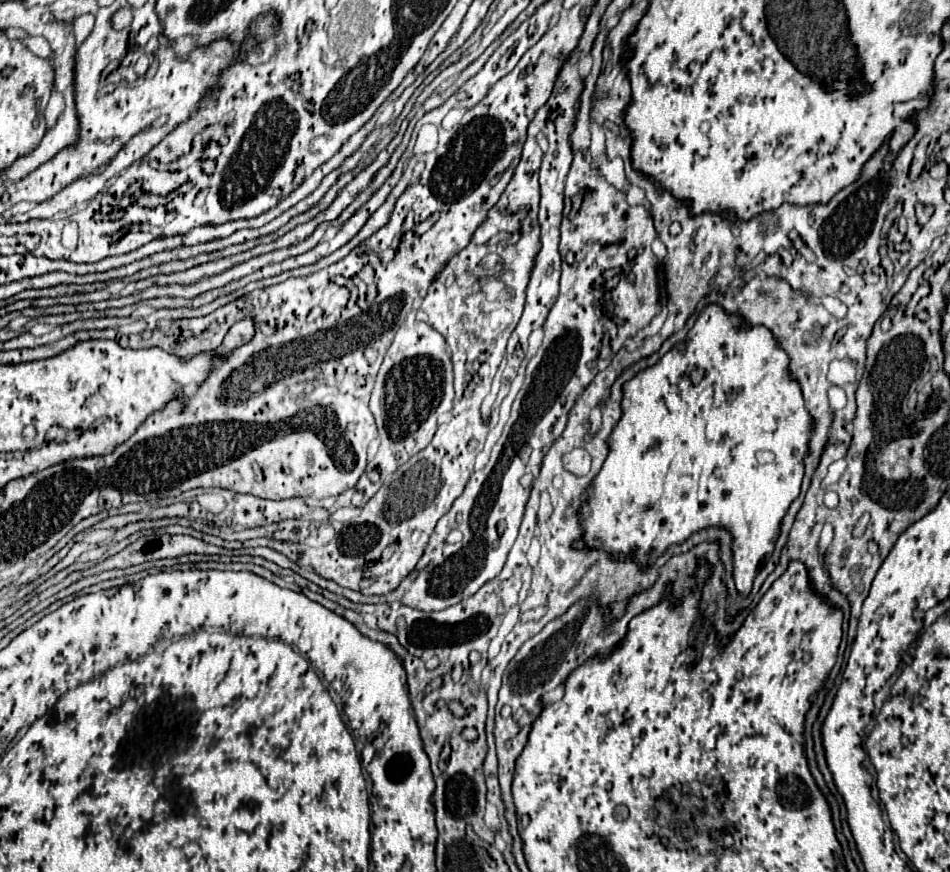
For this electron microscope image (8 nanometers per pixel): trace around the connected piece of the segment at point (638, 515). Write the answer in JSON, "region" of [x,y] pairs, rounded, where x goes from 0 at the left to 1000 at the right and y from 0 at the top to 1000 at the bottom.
{"region":[[[745,350],[737,359],[737,364],[735,364],[731,377],[724,382],[724,386],[726,386],[726,391],[722,393],[720,407],[716,407],[712,400],[707,400],[695,412],[695,416],[691,416],[684,423],[674,425],[667,435],[663,435],[657,442],[657,458],[655,458],[657,476],[640,503],[642,522],[638,524],[629,547],[621,556],[621,561],[617,565],[617,577],[611,584],[611,602],[615,604],[615,616],[606,623],[606,627],[615,627],[615,625],[617,627],[636,627],[636,632],[640,632],[644,639],[655,639],[661,632],[669,632],[676,646],[684,646],[693,636],[697,636],[705,623],[716,623],[716,620],[724,618],[726,611],[739,607],[739,604],[762,602],[768,607],[771,618],[773,618],[771,630],[773,630],[775,675],[777,675],[777,680],[787,682],[798,653],[804,648],[804,643],[811,639],[811,634],[815,630],[813,620],[817,618],[817,614],[821,609],[823,593],[827,591],[836,570],[840,570],[840,565],[842,565],[842,554],[844,554],[844,545],[846,545],[844,526],[851,519],[855,478],[846,469],[842,442],[838,437],[832,437],[832,430],[827,423],[829,407],[817,396],[817,391],[813,389],[813,382],[806,375],[787,377],[781,373],[781,380],[779,380],[777,364],[764,361],[762,354],[756,350]]]}

